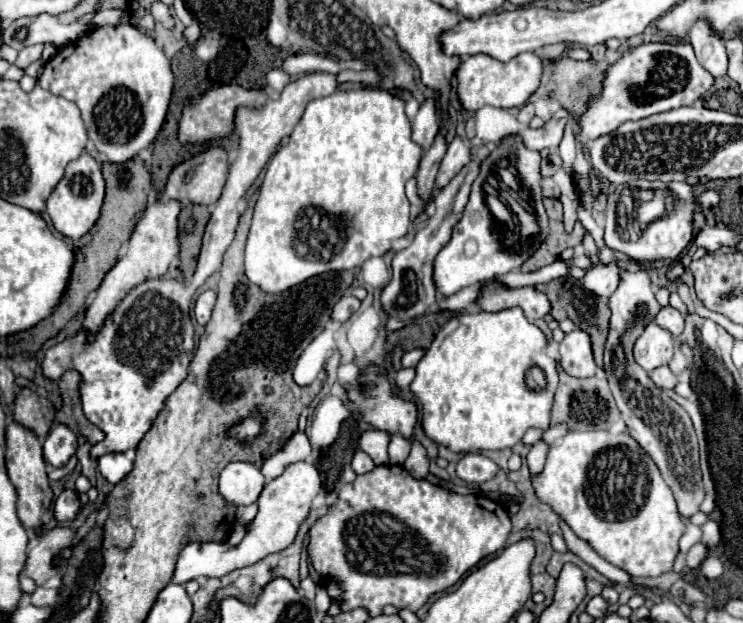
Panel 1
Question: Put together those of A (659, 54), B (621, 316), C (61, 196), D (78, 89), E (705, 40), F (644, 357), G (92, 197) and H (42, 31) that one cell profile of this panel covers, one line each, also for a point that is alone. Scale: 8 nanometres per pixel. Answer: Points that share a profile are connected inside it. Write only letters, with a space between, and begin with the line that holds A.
A
B
C G
D
E
F
H

